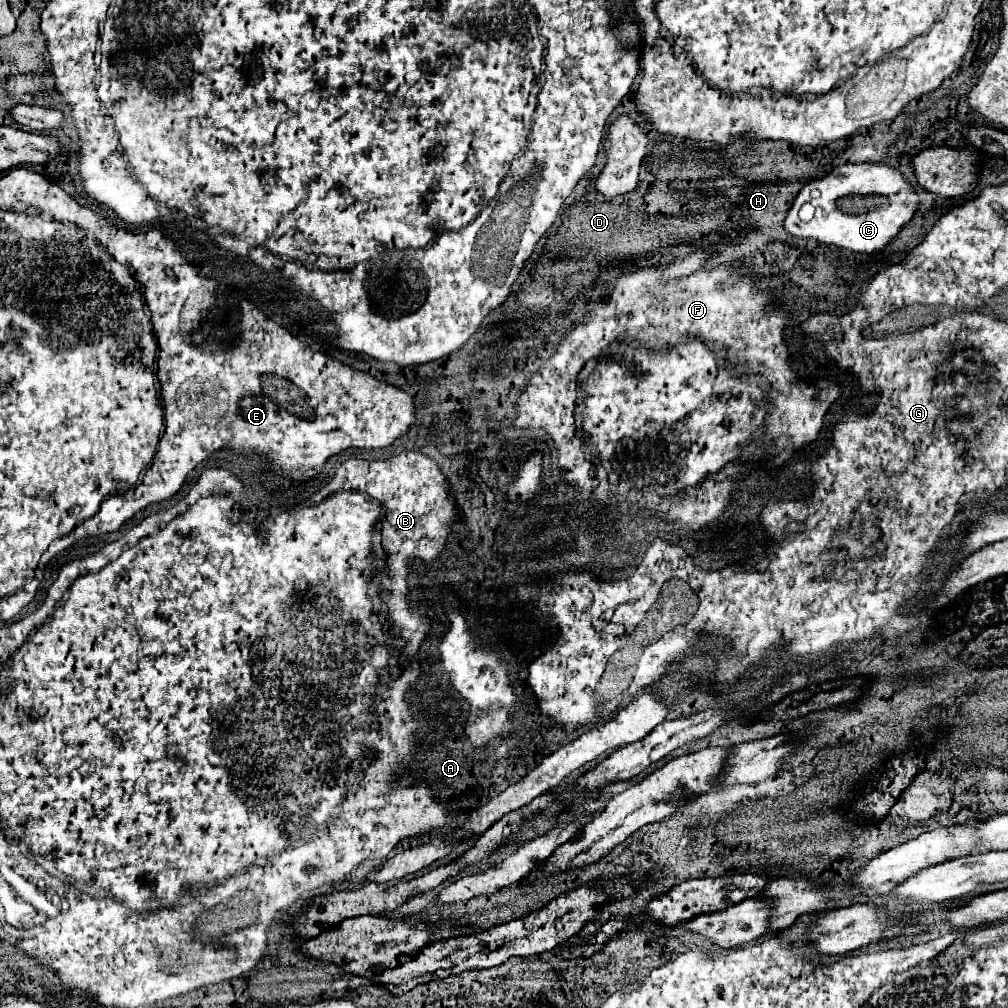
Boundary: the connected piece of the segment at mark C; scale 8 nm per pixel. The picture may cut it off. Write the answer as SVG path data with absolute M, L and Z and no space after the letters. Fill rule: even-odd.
M845 164L835 168L831 174L827 174L825 178L819 180L811 180L803 186L803 190L797 194L787 218L785 218L785 230L797 238L813 238L819 242L827 242L827 244L835 244L853 252L861 252L861 254L877 254L881 250L885 250L893 238L901 232L901 228L913 220L915 212L919 210L921 200L915 194L913 186L903 178L903 174L889 166L889 164ZM809 202L815 206L815 216L809 222L799 220L797 212L799 208Z

